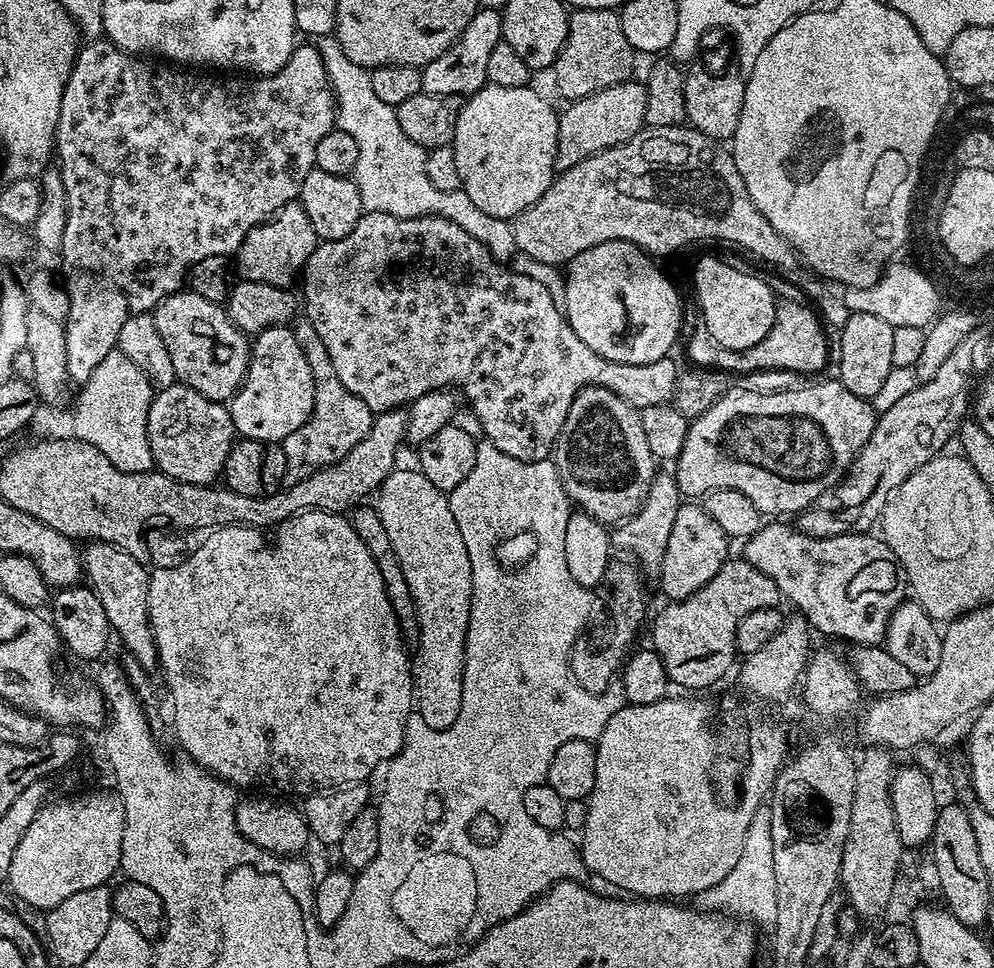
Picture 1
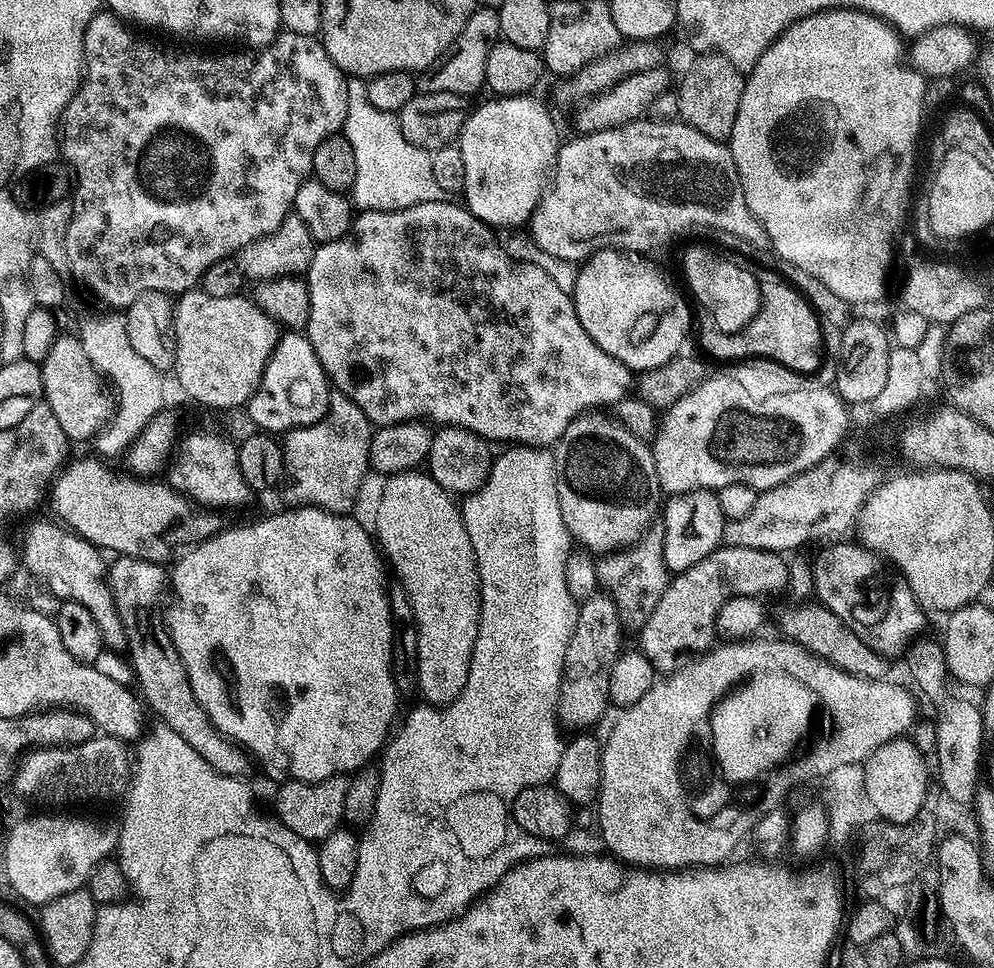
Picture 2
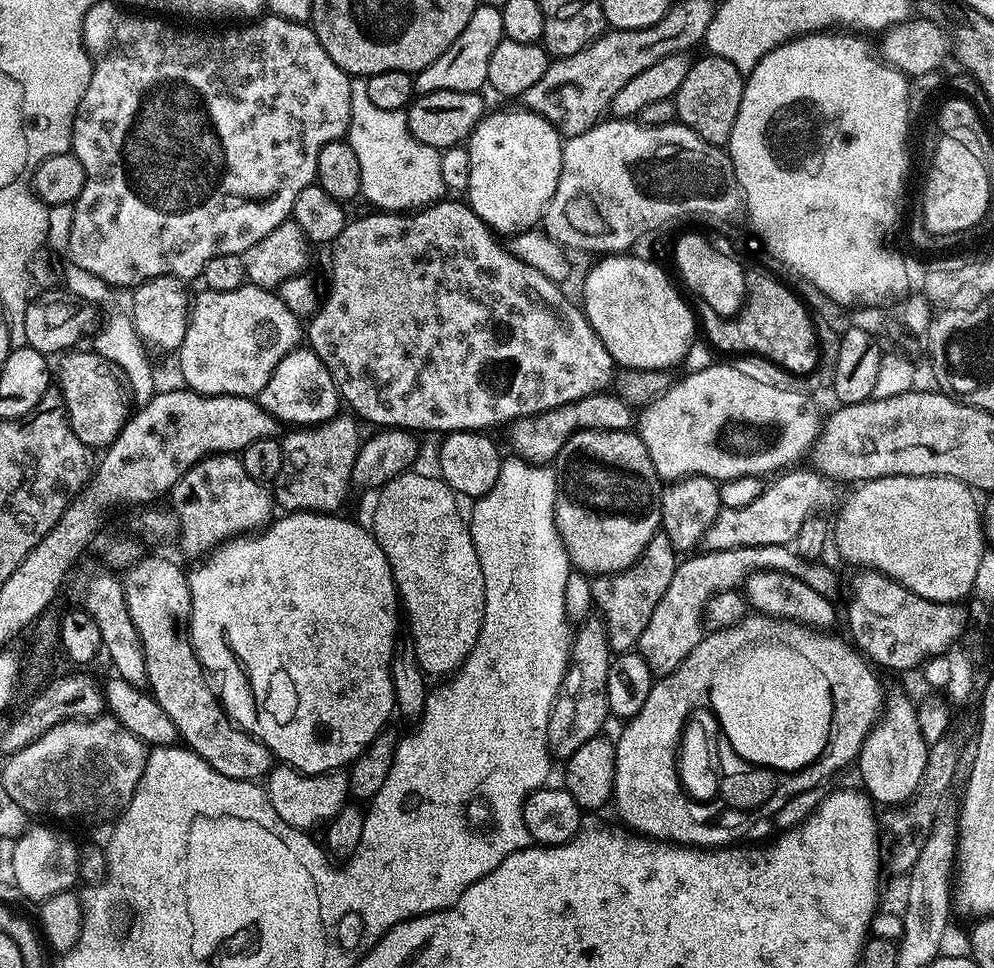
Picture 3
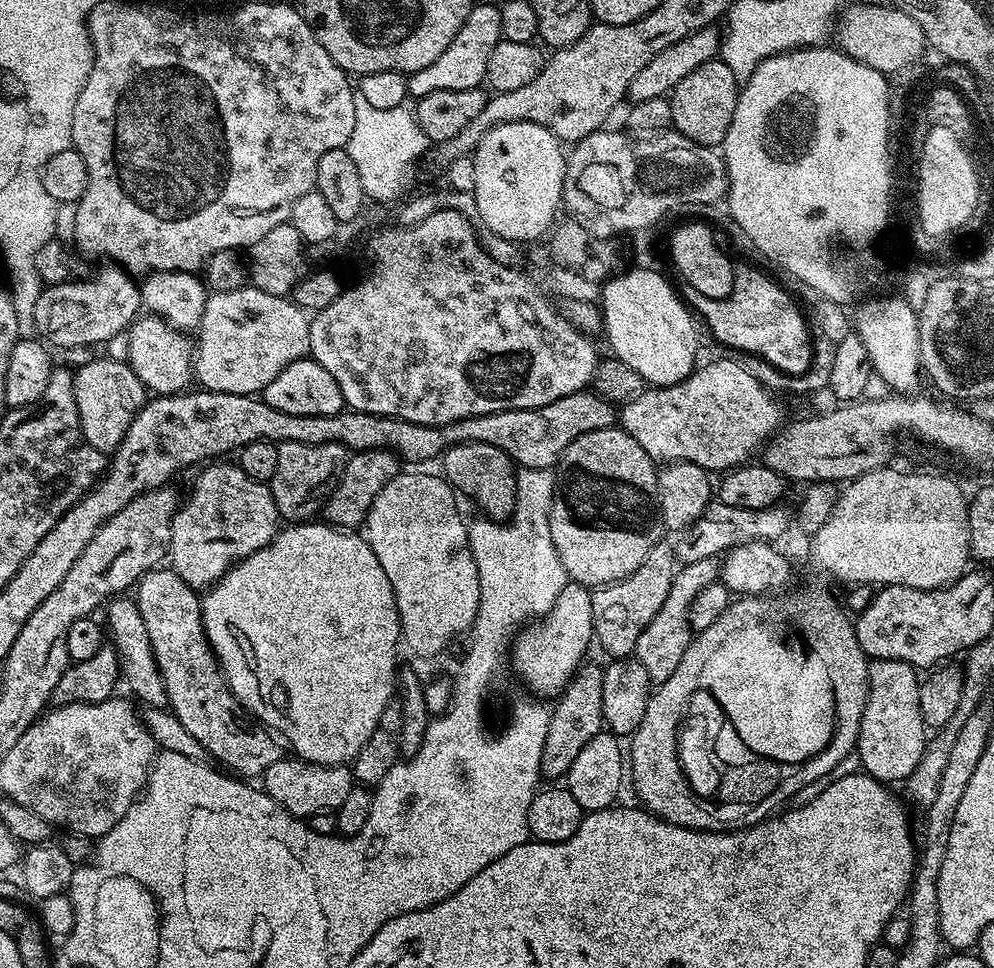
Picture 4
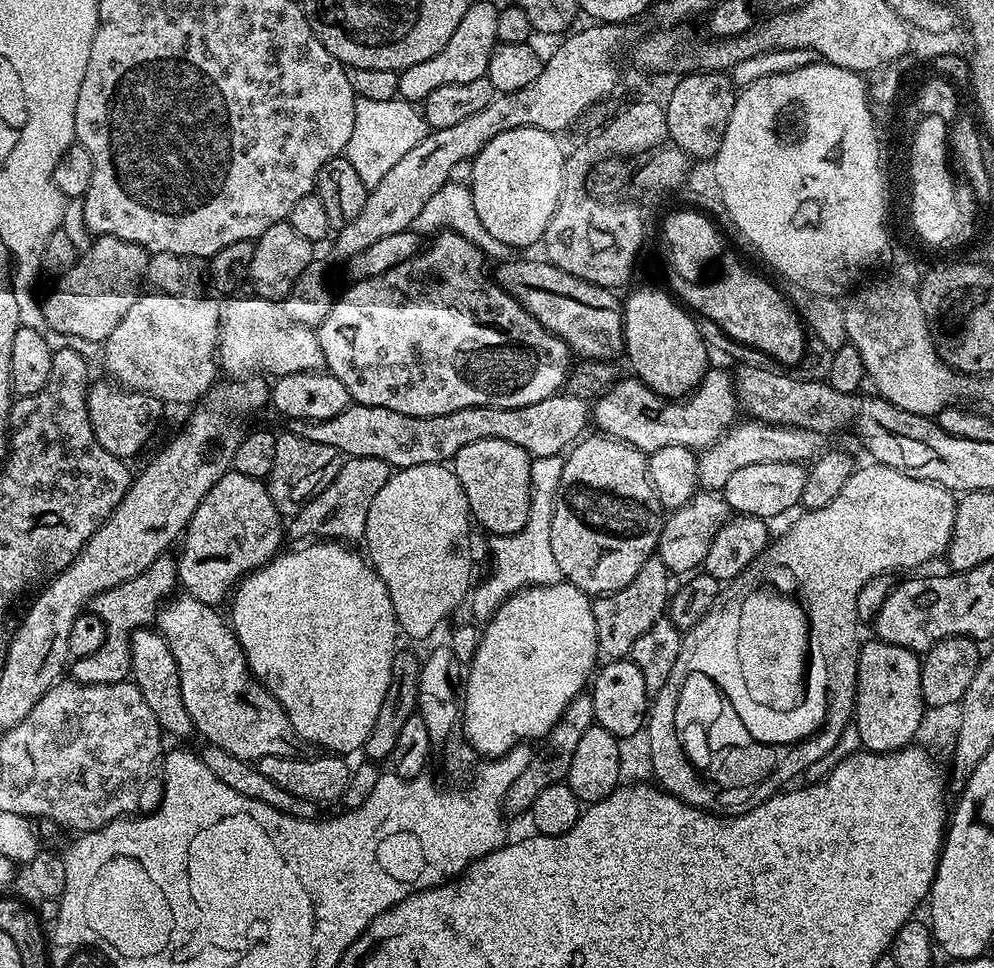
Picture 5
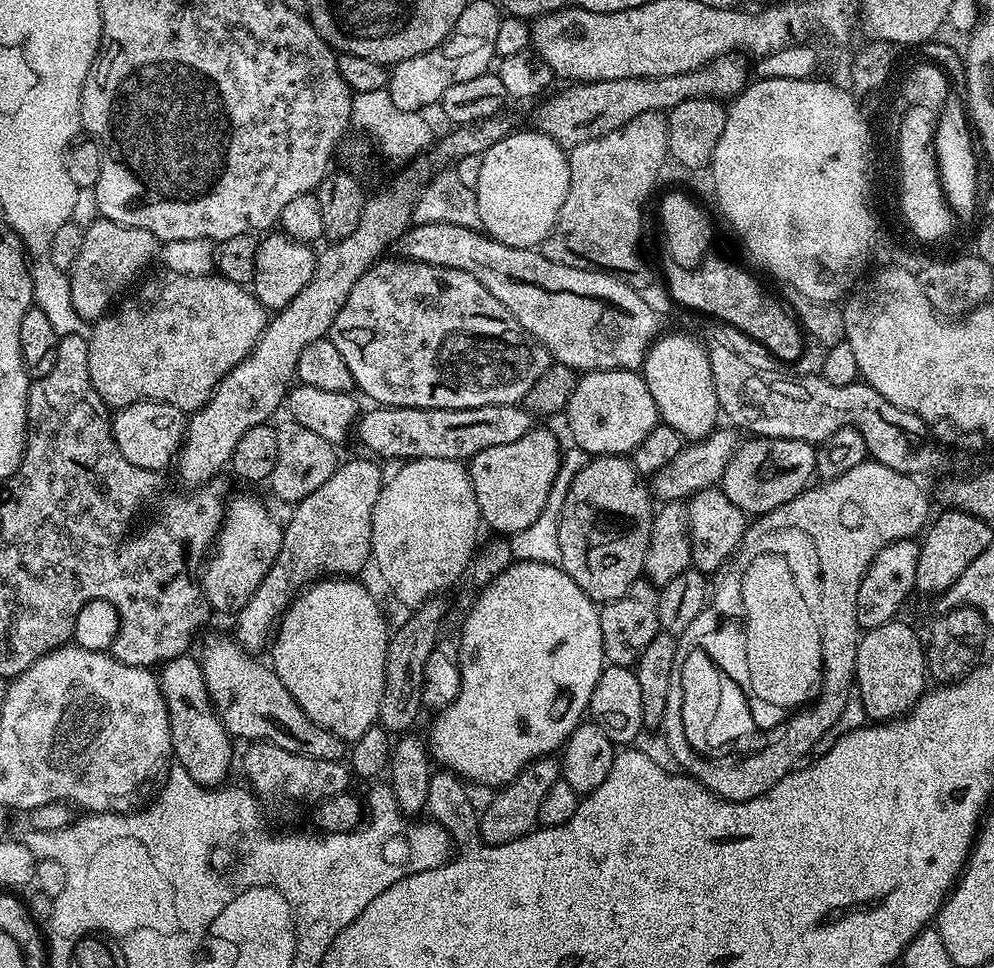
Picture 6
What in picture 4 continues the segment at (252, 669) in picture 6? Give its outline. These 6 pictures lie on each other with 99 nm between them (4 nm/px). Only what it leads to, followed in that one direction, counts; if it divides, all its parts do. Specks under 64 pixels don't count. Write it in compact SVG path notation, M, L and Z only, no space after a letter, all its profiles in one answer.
M157 566L135 585L134 599L162 674L170 711L202 742L217 765L225 764L220 766L240 778L263 777L264 771L278 759L278 752L268 741L269 729L252 724L235 694L224 685L226 680L216 653L204 632L202 600L197 589L182 582L171 567Z

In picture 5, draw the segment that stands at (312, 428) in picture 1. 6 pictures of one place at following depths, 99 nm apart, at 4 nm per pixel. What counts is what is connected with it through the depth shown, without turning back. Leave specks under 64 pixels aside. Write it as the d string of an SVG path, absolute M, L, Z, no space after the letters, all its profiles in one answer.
M284 430L284 433L281 431L274 446L274 470L270 470L266 481L270 498L281 517L297 516L309 500L326 490L334 478L338 478L338 470L344 462L345 457L334 446L310 442L290 430Z

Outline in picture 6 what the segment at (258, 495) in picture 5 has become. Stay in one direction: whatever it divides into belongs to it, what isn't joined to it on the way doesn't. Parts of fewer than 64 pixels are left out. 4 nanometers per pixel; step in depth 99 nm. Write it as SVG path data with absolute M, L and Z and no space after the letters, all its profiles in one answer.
M236 496L233 500L231 497L227 501L226 512L229 517L248 517L237 524L229 523L216 537L216 543L202 568L202 591L213 613L235 614L246 606L246 602L250 602L250 598L254 598L262 578L266 578L270 566L274 566L284 530L281 521L276 521L268 513L267 506L252 496Z

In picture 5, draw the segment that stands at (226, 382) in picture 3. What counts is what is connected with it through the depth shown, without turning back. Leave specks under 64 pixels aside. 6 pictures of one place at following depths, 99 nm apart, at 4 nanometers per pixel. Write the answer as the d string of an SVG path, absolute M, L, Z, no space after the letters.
M248 294L245 300L232 299L236 298L225 299L228 301L223 301L220 309L218 368L223 375L225 372L225 377L247 378L260 373L279 378L299 372L319 372L325 367L317 329L297 324L283 303L261 300L255 294Z

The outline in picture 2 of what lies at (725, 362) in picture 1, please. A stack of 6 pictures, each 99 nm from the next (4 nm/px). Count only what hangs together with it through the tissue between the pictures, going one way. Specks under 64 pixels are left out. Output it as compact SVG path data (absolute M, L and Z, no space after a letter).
M783 278L775 279L760 280L760 309L741 332L723 332L714 326L710 318L704 318L700 324L700 344L714 359L724 360L723 362L741 362L749 358L768 359L781 363L792 371L803 374L814 373L820 367L824 347L824 339L820 333L820 319L816 317L816 311L812 309L807 298L797 288L793 288Z

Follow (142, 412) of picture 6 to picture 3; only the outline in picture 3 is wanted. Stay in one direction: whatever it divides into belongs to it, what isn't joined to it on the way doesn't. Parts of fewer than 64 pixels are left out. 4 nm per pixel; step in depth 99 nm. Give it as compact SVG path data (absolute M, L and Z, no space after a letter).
M69 350L59 357L60 365L55 365L54 380L64 400L64 409L68 412L68 424L78 434L78 438L90 450L103 450L118 438L128 421L129 393L118 375L117 369L102 358L96 351L80 352Z

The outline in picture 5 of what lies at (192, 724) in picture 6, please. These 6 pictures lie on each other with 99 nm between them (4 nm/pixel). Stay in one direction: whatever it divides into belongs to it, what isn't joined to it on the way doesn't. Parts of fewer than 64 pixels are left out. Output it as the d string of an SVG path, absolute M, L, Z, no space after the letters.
M152 626L136 628L132 631L130 650L132 651L131 679L138 686L146 706L154 710L154 718L160 724L161 729L167 735L169 732L172 736L193 735L192 719L190 714L186 714L186 706L182 702L180 671L174 662L174 654L163 636Z

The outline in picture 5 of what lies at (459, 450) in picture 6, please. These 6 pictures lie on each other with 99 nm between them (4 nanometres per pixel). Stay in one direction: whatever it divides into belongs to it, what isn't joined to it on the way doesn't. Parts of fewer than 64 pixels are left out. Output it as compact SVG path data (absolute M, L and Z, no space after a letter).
M557 394L542 398L542 402L534 402L530 406L478 406L454 410L445 416L407 416L394 410L386 410L382 406L352 402L329 420L291 421L290 431L310 442L334 446L345 458L378 458L399 470L423 464L444 464L451 461L458 450L462 450L462 446L470 446L486 438L514 442L514 446L522 446L522 450L526 450L533 458L559 457L565 449L575 445L585 435L584 427L587 424L590 424L589 401L577 396Z

